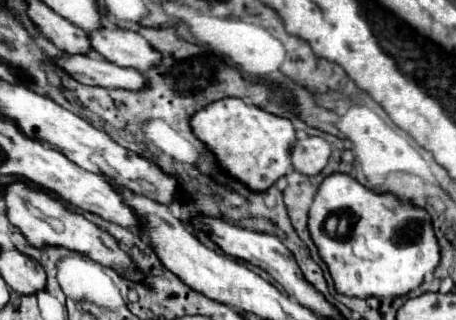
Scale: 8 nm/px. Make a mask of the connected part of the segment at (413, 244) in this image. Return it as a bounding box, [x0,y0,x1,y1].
[308,173,440,297]

